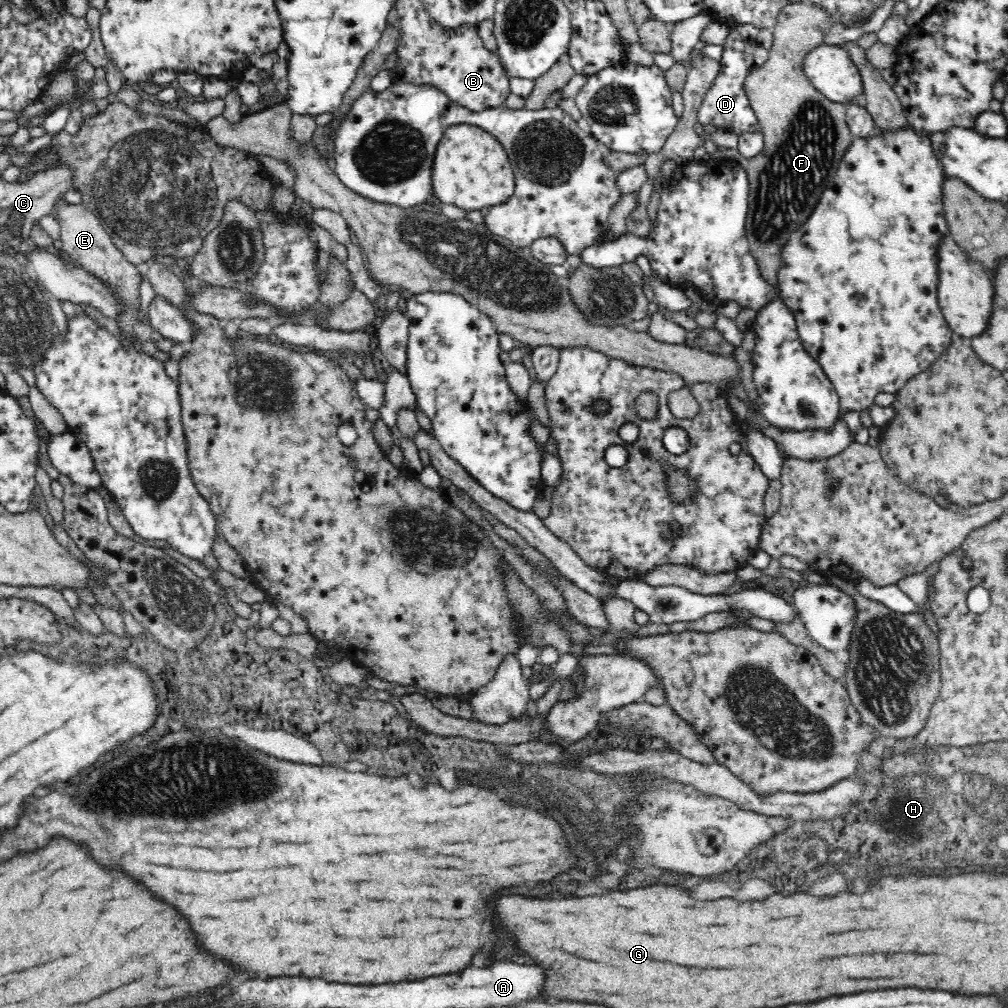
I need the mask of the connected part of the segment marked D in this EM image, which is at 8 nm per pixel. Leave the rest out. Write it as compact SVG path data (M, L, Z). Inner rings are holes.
M736 28L730 30L730 34L725 38L722 46L724 47L724 53L721 56L717 77L704 95L702 104L698 109L697 120L702 125L714 124L717 127L722 126L738 136L748 132L756 133L761 130L761 126L751 107L743 84L750 73L762 66L763 62L766 62L769 51L756 42L742 39L742 34Z

